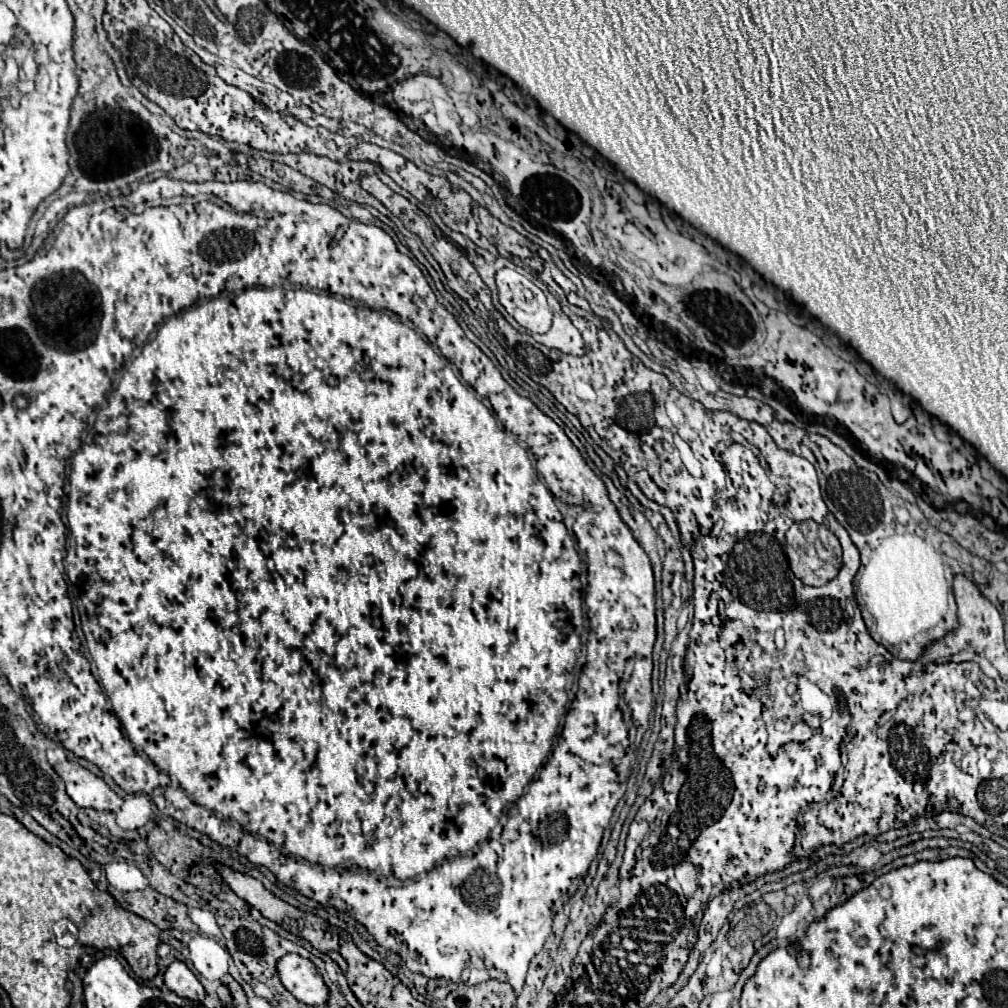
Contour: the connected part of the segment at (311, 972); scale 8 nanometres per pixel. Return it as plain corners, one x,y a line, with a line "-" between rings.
286,953
280,957
276,969
282,985
298,1001
318,1007
328,999
328,987
324,985
320,971
310,959
304,959
298,953

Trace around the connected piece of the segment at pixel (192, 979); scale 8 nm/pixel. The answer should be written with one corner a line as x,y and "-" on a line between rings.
172,961
168,965
168,969
164,973
164,983
176,995
180,995
184,999
190,999
190,1001
196,1001
196,1003
200,1003
206,995
198,977
182,961

